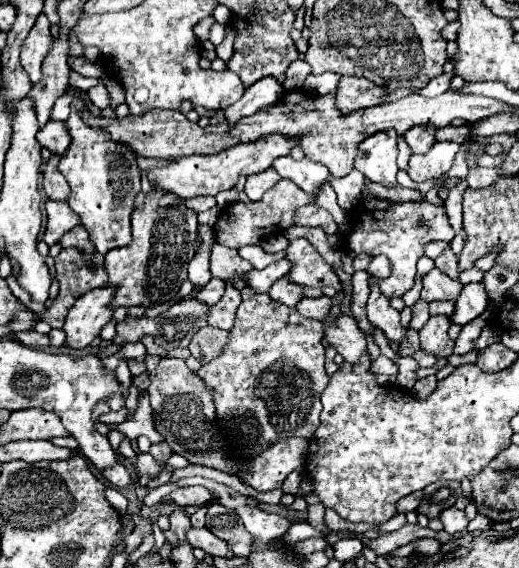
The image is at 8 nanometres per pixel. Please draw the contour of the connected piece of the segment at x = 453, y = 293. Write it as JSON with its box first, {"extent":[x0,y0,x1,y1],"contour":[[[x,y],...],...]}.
{"extent":[421,267,463,301],"contour":[[[435,267],[423,277],[421,299],[423,301],[457,301],[457,297],[461,295],[461,289],[463,285],[457,279],[451,279],[449,275],[441,273]]]}

